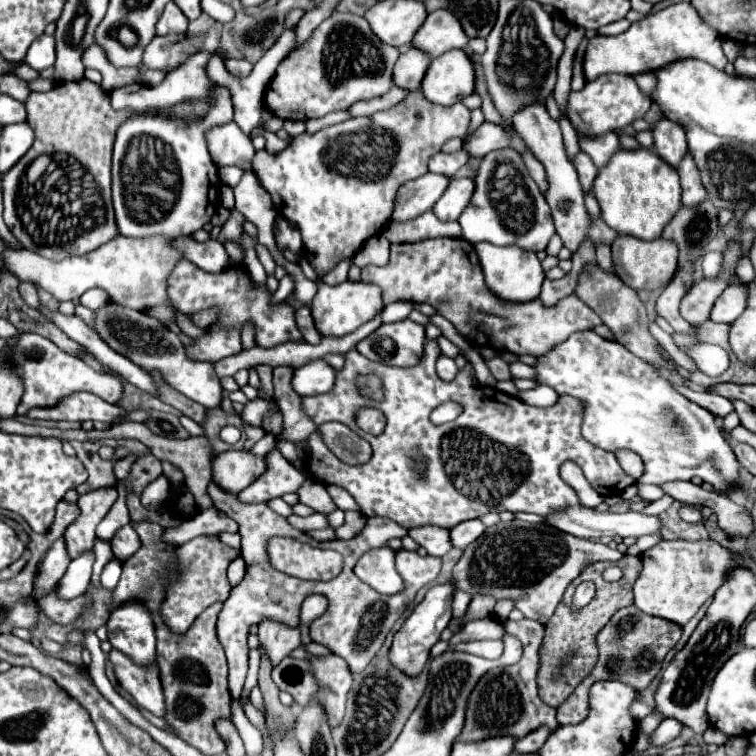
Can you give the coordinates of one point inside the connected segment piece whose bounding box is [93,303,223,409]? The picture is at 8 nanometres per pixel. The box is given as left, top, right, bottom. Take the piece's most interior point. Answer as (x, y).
(152, 346)

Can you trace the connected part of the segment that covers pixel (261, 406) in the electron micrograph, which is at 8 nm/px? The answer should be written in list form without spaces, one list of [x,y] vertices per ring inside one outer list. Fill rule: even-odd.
[[[251,401],[251,403],[245,403],[245,407],[241,411],[241,417],[243,417],[245,423],[261,427],[261,417],[269,409],[271,409],[271,405],[265,405],[265,403],[259,403],[259,401]]]

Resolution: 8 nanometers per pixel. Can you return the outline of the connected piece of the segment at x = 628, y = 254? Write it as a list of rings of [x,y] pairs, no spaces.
[[[619,235],[613,241],[611,251],[613,251],[613,263],[615,263],[619,279],[637,291],[665,287],[677,269],[679,249],[673,241],[663,239],[663,237],[653,239],[653,241],[643,241],[643,239],[631,237],[631,235]]]

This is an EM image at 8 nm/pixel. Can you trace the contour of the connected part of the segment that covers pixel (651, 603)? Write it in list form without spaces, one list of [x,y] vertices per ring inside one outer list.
[[[663,539],[659,545],[641,553],[641,561],[643,571],[633,585],[634,605],[647,615],[657,615],[685,625],[699,611],[699,607],[725,583],[727,571],[737,565],[741,557],[721,547],[713,539],[694,542]]]

